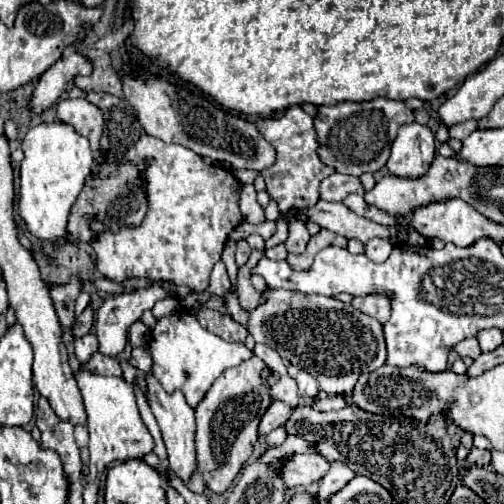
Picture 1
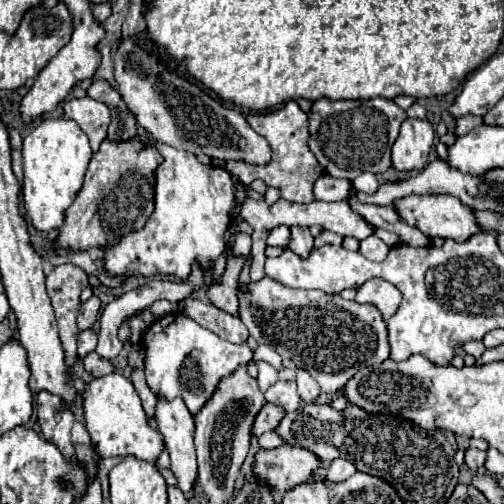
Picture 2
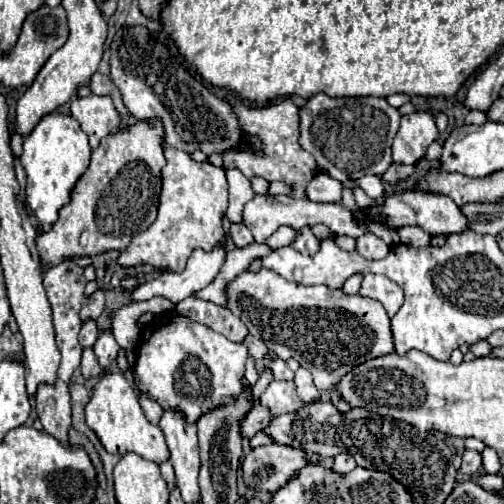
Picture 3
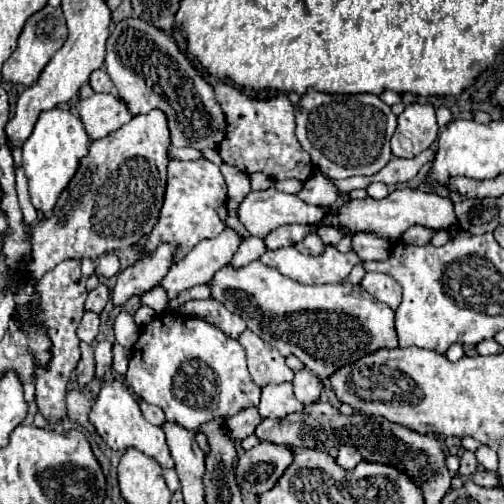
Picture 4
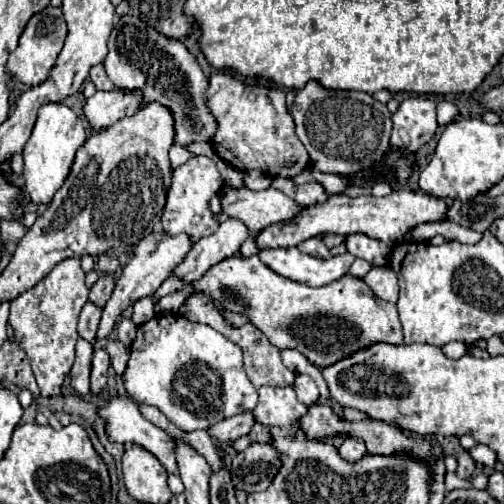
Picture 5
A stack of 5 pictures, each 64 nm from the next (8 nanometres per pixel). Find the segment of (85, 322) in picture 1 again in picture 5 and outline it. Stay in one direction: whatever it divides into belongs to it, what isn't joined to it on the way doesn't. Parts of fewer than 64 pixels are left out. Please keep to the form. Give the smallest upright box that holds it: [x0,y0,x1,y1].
[88,274,114,308]

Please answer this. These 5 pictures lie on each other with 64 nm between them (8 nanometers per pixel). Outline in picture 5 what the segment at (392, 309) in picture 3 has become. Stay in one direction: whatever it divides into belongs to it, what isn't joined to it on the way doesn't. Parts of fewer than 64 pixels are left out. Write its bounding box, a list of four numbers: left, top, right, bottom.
[364,266,398,304]

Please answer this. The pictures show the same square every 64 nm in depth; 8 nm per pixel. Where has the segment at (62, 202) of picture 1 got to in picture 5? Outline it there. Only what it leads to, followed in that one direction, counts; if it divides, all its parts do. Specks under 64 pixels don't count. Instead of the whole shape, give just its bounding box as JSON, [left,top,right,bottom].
[22,102,86,206]

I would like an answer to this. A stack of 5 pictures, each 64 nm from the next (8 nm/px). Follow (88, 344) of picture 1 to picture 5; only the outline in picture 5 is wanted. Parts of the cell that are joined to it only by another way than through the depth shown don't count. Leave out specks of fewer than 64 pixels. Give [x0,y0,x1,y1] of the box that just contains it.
[78,302,102,342]

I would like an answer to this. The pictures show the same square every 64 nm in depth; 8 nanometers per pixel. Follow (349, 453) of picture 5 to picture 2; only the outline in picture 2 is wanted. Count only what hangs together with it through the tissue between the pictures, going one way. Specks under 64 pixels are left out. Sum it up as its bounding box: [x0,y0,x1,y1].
[324,458,356,484]

